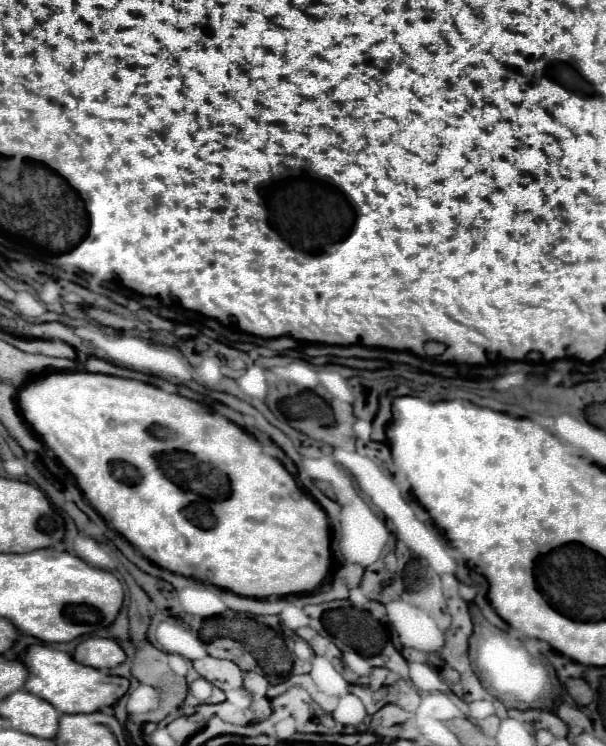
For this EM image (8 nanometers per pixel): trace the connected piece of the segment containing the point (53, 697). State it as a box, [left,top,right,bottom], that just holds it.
[23,644,129,714]

